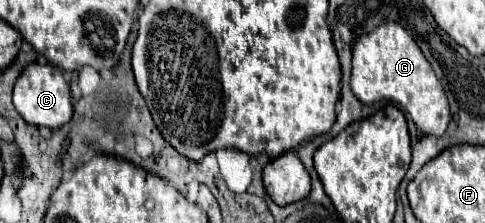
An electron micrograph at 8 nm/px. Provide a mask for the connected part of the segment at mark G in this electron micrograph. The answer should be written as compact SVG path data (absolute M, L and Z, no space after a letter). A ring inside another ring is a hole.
M383 23L357 39L353 45L351 91L365 105L387 99L403 107L415 121L417 129L425 135L443 135L451 119L447 95L439 79L415 39L399 23Z

